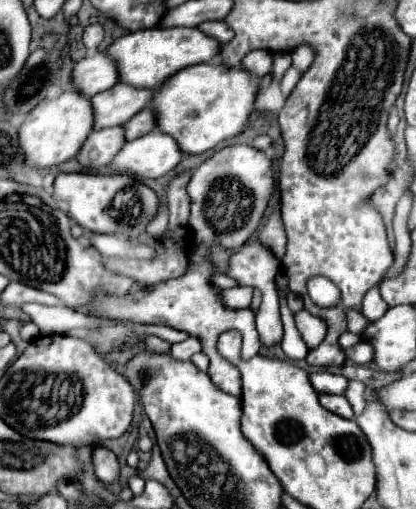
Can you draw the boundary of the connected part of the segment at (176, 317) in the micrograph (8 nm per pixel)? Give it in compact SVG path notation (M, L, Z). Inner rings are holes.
M196 246L190 270L184 276L164 280L160 284L154 284L152 288L140 288L124 296L108 296L106 292L102 292L102 288L98 288L98 292L94 294L94 300L86 304L84 312L90 316L98 316L104 320L116 320L116 322L164 324L176 330L184 330L190 336L198 336L202 340L202 352L210 358L208 376L212 378L212 382L224 392L232 396L240 396L240 390L242 390L240 370L216 352L216 340L226 330L238 330L244 338L242 358L250 360L254 354L258 354L258 334L254 326L254 314L252 310L228 310L220 302L220 290L210 286L210 274L214 274L214 266L208 254L210 254L210 248Z

